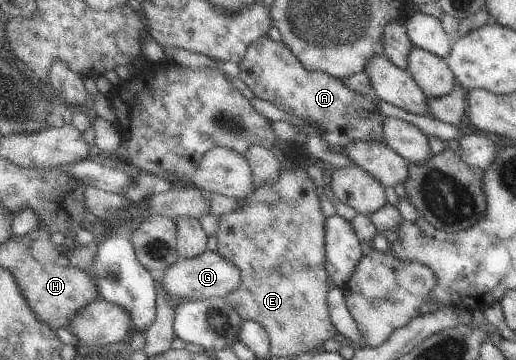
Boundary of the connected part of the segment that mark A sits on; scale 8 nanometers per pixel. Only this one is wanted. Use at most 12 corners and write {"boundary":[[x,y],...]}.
{"boundary":[[281,41],[251,42],[238,77],[323,130],[333,152],[383,141],[378,98],[305,69]]}

